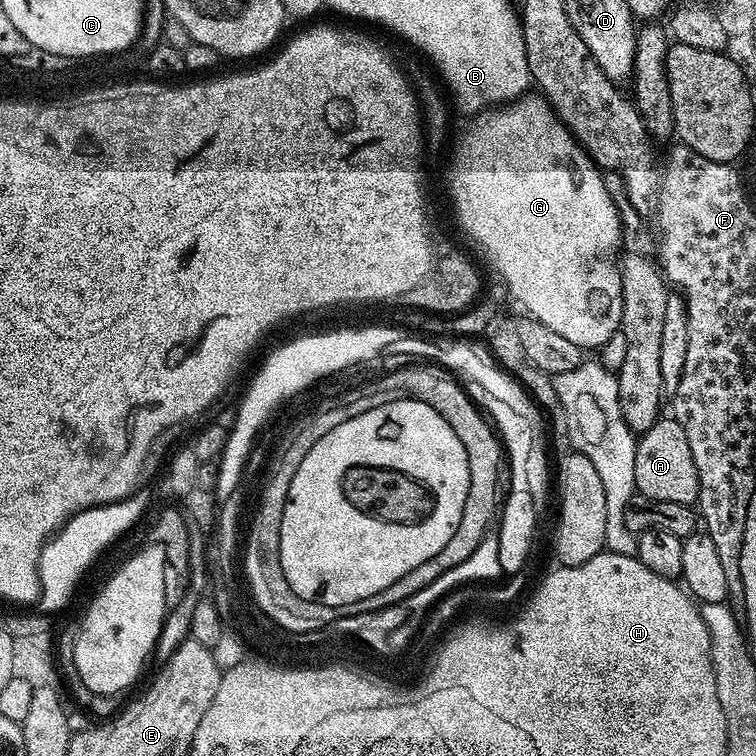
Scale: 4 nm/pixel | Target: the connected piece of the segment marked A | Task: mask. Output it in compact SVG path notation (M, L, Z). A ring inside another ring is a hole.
M675 418L658 419L650 430L639 433L634 454L634 482L637 493L646 498L654 498L658 502L696 504L700 489L698 470L694 467L694 454L690 454L686 430L682 430Z

